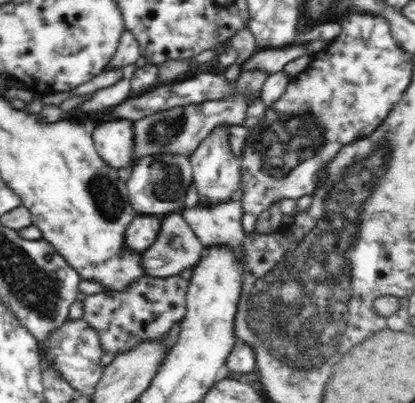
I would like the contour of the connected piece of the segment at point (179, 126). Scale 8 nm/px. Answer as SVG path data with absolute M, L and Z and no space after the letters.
M248 70L241 72L236 80L235 92L221 100L177 106L165 112L155 112L145 116L143 120L133 122L133 164L118 170L119 178L126 183L131 178L132 168L144 156L160 155L161 153L183 154L191 156L192 152L201 144L203 138L217 128L219 124L241 125L245 120L247 108L252 95L260 95L263 83L267 80L267 72L263 70Z

